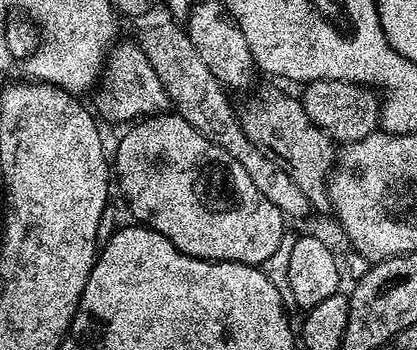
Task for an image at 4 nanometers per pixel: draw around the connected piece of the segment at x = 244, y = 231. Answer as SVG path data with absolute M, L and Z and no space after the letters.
M175 112L153 114L151 118L145 118L143 120L137 121L135 124L129 125L125 130L128 131L126 131L125 134L121 136L120 143L118 143L116 146L116 158L114 154L114 178L115 181L116 178L118 181L120 181L120 190L122 193L124 193L124 198L126 201L128 201L128 206L130 209L132 209L133 216L136 217L133 219L135 219L137 223L143 224L151 229L156 230L162 236L166 236L166 240L170 240L170 244L174 244L174 248L178 248L182 253L188 254L192 258L201 258L202 260L206 260L207 262L241 262L242 264L246 264L247 266L259 267L270 256L274 256L274 252L278 248L278 244L286 236L286 230L284 230L284 222L286 223L286 216L282 213L282 211L280 211L277 206L275 206L274 204L270 204L270 200L266 200L266 196L262 196L262 218L260 218L260 220L256 220L256 214L254 214L254 218L238 218L238 220L234 220L234 218L222 218L222 220L218 222L218 218L212 218L212 216L210 216L210 212L206 212L206 206L204 206L204 204L200 204L200 176L204 176L204 172L200 174L200 152L202 152L202 150L206 148L206 136L202 136L201 134L199 134L199 132L194 129L194 127L192 127L192 125L188 123L188 121L180 117L180 115Z

